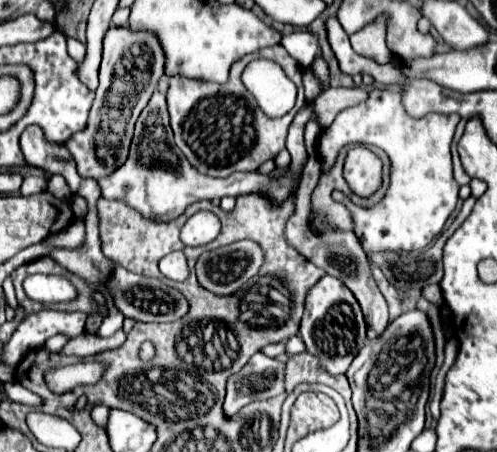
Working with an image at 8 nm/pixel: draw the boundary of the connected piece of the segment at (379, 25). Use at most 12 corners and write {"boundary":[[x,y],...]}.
{"boundary":[[383,17],[349,35],[355,53],[391,61]]}

